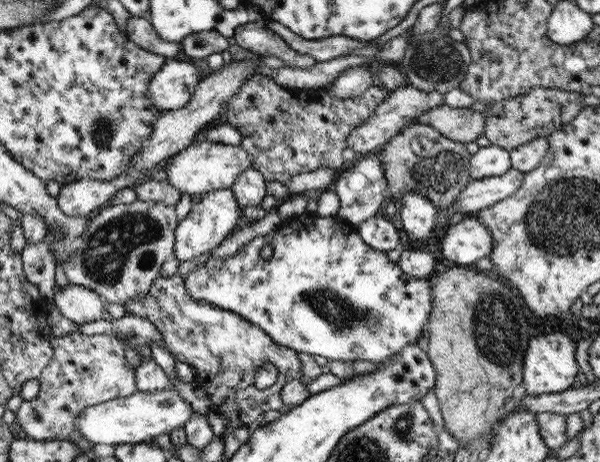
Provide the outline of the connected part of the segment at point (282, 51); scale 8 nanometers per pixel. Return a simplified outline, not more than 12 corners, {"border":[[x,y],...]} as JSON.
{"border":[[260,22],[241,25],[233,36],[240,47],[309,69],[312,55],[292,49]]}

